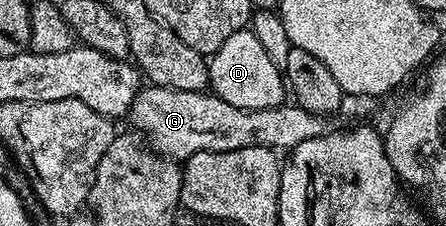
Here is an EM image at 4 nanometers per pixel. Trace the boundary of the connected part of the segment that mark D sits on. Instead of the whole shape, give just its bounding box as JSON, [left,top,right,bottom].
[207,29,286,109]

